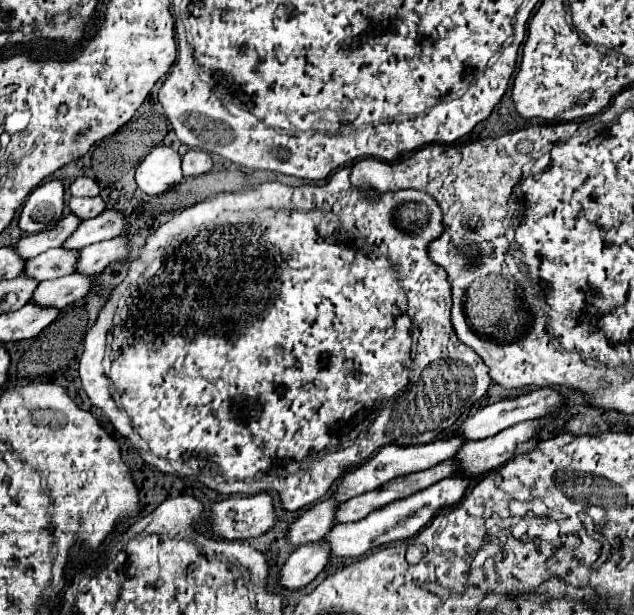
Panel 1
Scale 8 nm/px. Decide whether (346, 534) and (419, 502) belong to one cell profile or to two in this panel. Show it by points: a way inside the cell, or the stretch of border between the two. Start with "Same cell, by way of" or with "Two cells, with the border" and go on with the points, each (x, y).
Same cell, by way of (382, 519)

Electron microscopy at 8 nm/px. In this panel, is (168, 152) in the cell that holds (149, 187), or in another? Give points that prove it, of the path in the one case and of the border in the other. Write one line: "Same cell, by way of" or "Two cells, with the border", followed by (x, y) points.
Same cell, by way of (157, 170)

